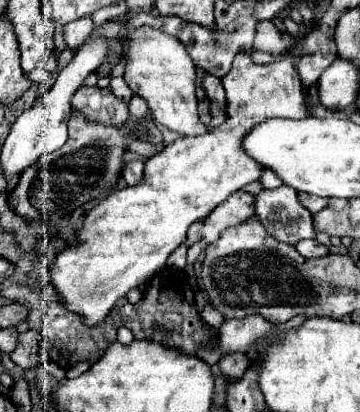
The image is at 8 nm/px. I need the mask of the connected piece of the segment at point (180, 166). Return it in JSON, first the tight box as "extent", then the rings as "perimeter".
{"extent":[37,55,313,325],"perimeter":[[[237,55],[231,71],[221,79],[227,91],[227,123],[217,129],[209,129],[207,135],[181,137],[173,145],[167,145],[163,153],[151,157],[145,163],[143,181],[109,195],[105,201],[101,201],[89,211],[83,229],[79,229],[77,233],[81,241],[77,247],[67,247],[57,255],[53,263],[37,263],[37,275],[43,283],[49,283],[49,287],[55,287],[59,291],[69,311],[83,315],[89,325],[101,323],[109,315],[109,311],[127,295],[129,289],[139,287],[145,279],[153,277],[159,269],[165,267],[167,257],[187,239],[187,229],[197,219],[207,217],[217,205],[221,205],[221,201],[225,201],[225,197],[261,179],[265,167],[257,165],[257,161],[253,161],[253,157],[249,157],[245,149],[241,149],[241,139],[245,139],[245,133],[249,133],[249,129],[253,129],[253,125],[259,125],[261,121],[273,117],[301,119],[313,115],[309,95],[305,93],[297,73],[297,63],[297,55],[269,65],[257,65],[251,61],[251,57]]]}

